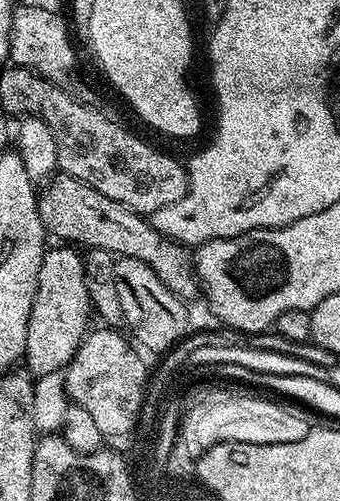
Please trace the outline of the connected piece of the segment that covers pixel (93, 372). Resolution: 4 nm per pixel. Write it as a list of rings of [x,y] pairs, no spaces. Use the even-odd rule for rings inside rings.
[[[115,328],[107,329],[111,330],[92,329],[86,335],[73,360],[67,365],[66,388],[68,399],[74,405],[85,408],[85,412],[93,416],[97,428],[101,428],[103,435],[111,439],[136,429],[145,401],[149,366],[147,370],[143,363],[144,355],[126,337],[123,339]]]

